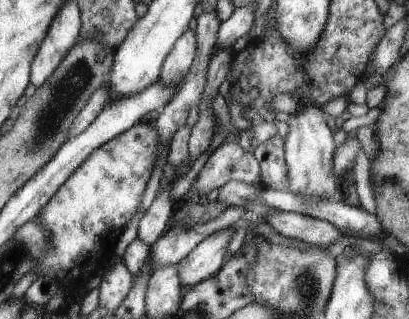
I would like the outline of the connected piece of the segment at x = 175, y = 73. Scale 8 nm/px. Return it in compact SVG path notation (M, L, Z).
M185 28L185 32L175 40L169 54L163 58L160 69L159 82L169 86L181 85L188 74L189 66L195 58L195 34L194 30Z

